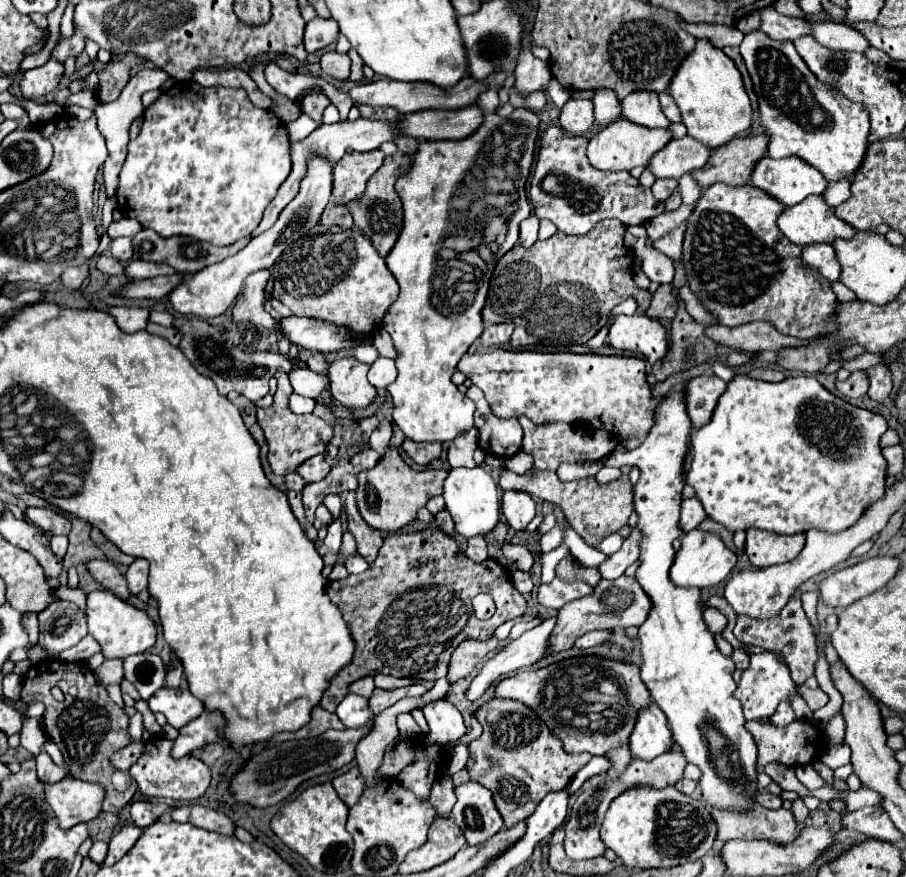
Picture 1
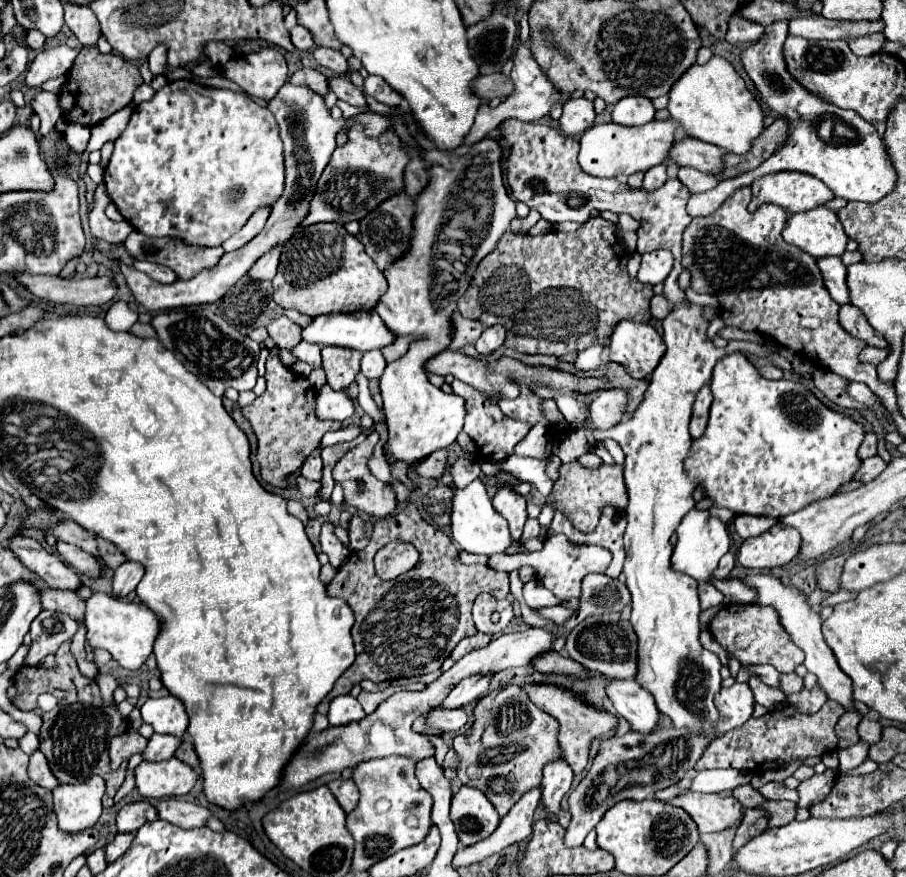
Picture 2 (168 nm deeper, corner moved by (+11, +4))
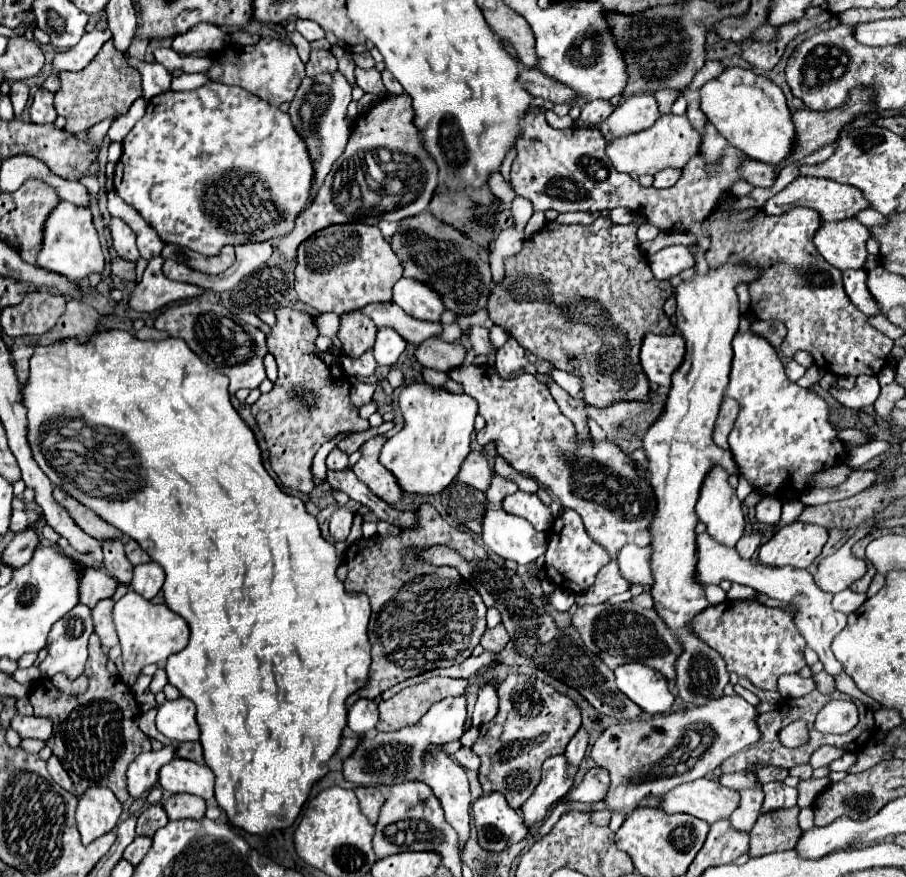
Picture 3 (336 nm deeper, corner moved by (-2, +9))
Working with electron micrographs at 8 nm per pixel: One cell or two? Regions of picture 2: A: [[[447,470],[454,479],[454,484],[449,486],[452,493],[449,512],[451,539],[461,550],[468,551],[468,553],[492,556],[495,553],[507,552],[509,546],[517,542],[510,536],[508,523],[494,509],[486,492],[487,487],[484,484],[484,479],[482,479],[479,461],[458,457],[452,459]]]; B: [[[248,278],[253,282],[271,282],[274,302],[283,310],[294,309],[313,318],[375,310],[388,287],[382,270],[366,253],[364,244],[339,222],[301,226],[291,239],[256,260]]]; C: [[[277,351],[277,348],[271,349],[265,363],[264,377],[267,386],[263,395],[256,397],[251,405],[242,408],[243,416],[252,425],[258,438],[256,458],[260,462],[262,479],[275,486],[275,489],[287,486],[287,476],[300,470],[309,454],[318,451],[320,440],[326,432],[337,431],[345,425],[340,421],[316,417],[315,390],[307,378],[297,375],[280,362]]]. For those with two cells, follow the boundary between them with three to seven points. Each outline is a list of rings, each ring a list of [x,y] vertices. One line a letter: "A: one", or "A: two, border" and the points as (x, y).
A: two, border (481, 478), (474, 478), (463, 487), (458, 487), (454, 484)
B: two, border (283, 244), (278, 255), (276, 272), (271, 281)
C: one

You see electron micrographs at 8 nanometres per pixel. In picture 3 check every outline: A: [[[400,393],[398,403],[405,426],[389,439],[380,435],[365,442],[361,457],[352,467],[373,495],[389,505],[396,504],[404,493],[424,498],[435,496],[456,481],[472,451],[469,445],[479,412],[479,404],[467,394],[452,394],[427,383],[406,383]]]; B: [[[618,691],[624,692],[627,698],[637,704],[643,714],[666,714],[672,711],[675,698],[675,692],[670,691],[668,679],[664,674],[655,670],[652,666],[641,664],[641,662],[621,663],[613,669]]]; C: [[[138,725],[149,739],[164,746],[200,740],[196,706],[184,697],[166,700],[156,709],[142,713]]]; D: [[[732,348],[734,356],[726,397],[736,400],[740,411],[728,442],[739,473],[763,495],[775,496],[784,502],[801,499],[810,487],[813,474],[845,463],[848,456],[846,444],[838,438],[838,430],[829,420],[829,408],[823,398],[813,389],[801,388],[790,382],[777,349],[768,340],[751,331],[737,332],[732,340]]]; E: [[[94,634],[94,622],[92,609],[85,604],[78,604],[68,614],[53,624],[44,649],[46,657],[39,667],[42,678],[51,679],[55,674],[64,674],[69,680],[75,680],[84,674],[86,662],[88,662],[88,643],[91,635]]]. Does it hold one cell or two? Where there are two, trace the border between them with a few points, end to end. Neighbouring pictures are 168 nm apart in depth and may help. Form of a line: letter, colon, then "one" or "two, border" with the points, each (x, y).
A: two, border (386, 439), (380, 447), (378, 461), (396, 480), (403, 493)
B: one
C: two, border (156, 708), (155, 726), (173, 743)
D: one
E: one

